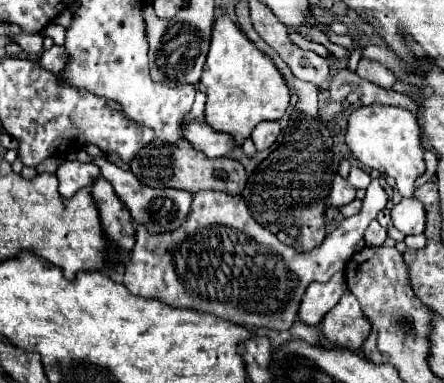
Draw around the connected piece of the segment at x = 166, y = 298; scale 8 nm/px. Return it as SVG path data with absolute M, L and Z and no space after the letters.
M373 179L367 187L367 195L363 201L363 211L353 217L345 217L337 223L337 229L325 237L321 247L315 247L309 253L293 251L293 247L283 245L277 237L273 237L265 227L261 227L249 213L247 205L239 195L217 193L217 191L199 191L193 195L191 211L181 227L167 233L151 235L143 225L137 225L137 241L131 251L129 261L125 263L123 285L141 297L161 299L169 305L199 309L201 313L217 315L225 321L245 325L245 327L267 327L267 329L289 329L299 311L299 303L303 299L309 283L325 283L337 271L343 271L349 259L353 257L353 247L359 239L363 239L365 227L377 217L381 209L385 209L387 193L383 189L381 179Z

